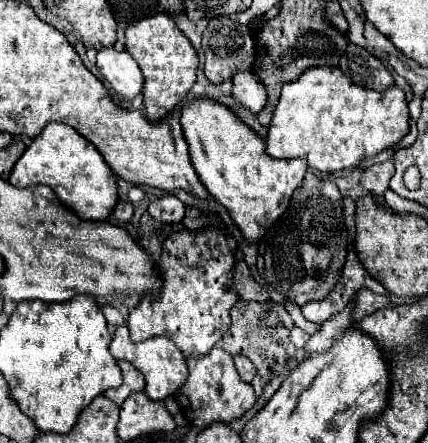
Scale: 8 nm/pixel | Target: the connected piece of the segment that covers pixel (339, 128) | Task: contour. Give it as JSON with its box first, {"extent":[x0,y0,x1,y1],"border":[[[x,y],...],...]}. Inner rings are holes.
{"extent":[268,66,410,174],"border":[[[338,66],[308,68],[294,82],[284,84],[280,102],[268,128],[268,148],[272,158],[304,158],[308,166],[322,174],[356,168],[362,160],[398,144],[410,130],[406,96],[398,86],[376,92],[352,84]]]}

